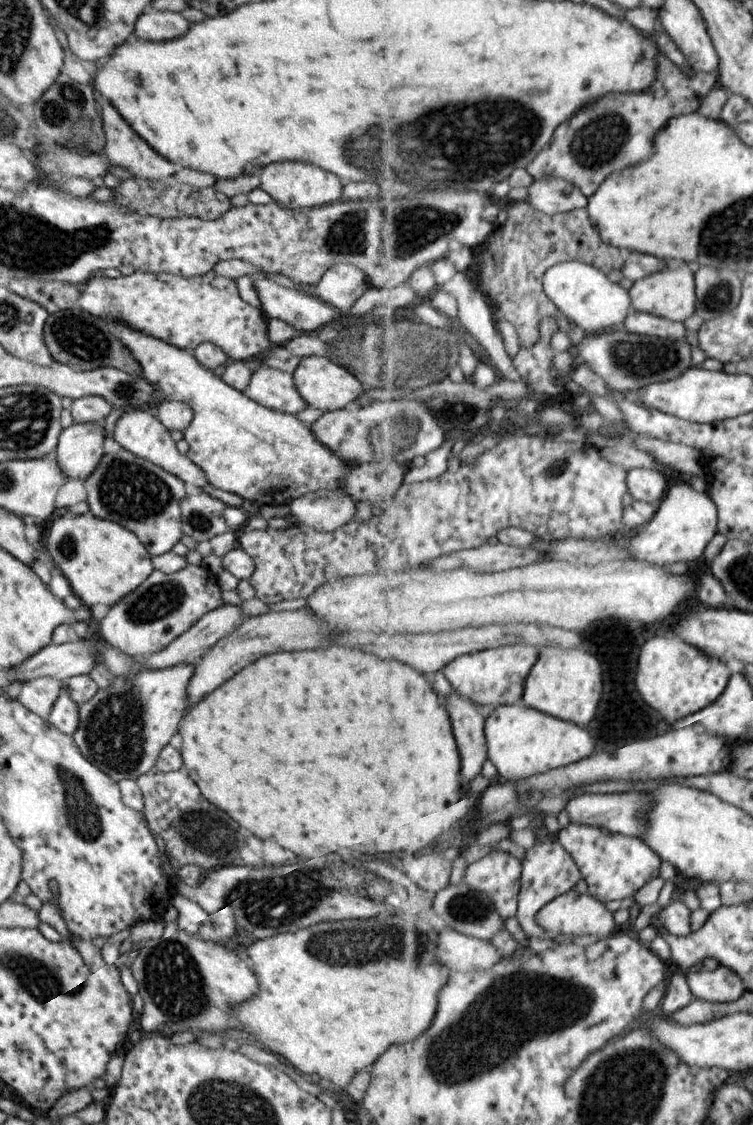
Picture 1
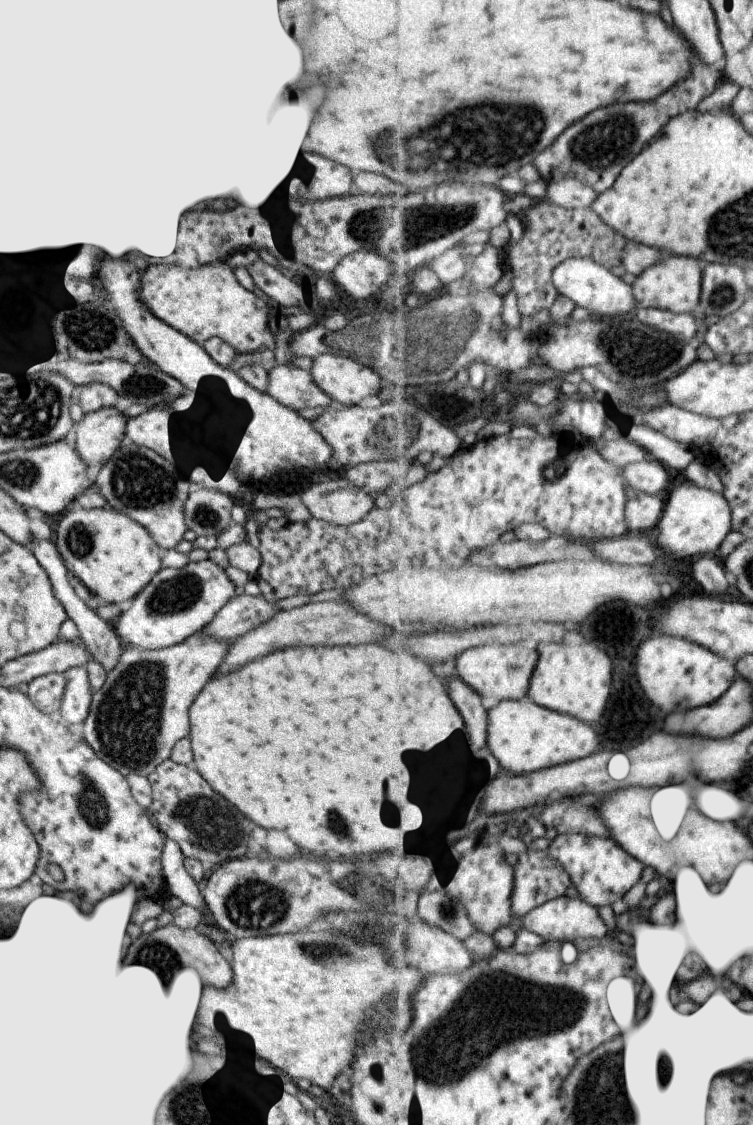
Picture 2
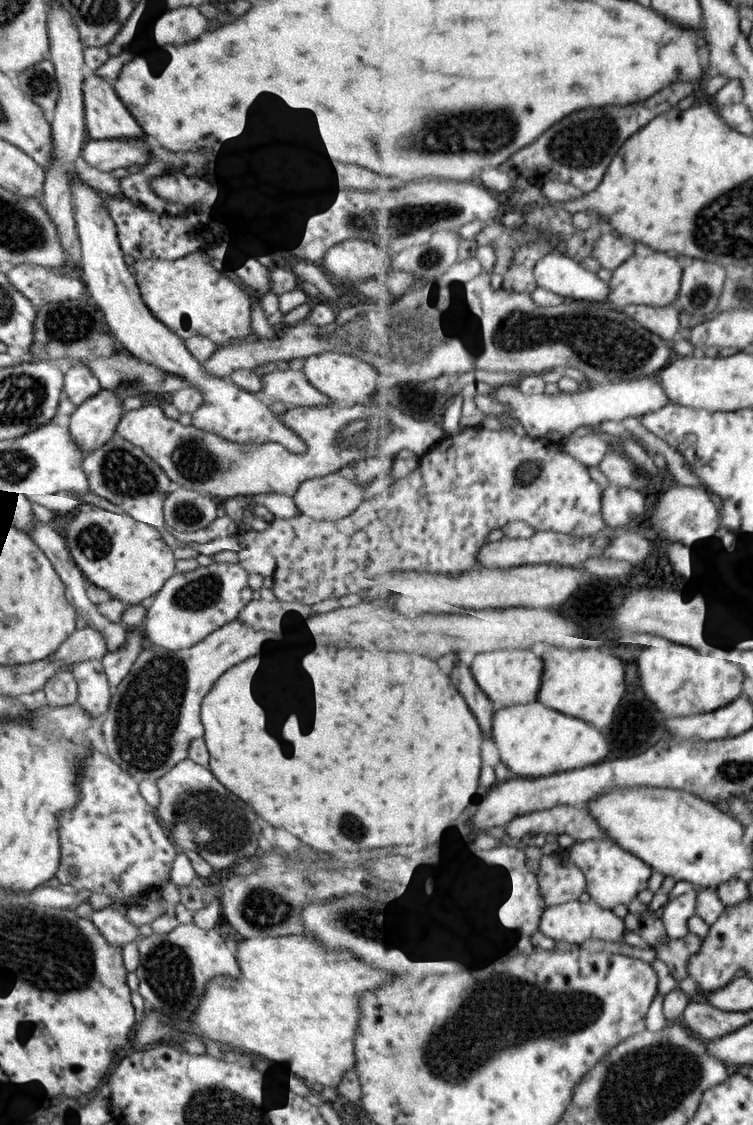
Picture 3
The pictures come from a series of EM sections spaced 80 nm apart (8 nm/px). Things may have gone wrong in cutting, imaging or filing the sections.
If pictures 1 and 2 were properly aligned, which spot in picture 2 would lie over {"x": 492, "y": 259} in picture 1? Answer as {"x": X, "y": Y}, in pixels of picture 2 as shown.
{"x": 503, "y": 254}

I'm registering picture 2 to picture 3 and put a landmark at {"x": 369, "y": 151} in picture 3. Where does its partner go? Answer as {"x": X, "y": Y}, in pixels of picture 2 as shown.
{"x": 385, "y": 154}

